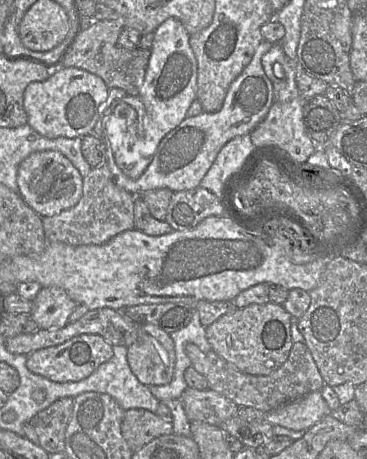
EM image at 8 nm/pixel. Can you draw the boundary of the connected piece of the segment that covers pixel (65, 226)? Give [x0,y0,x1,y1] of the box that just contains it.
[42,164,136,246]

